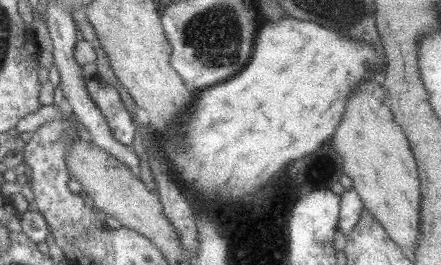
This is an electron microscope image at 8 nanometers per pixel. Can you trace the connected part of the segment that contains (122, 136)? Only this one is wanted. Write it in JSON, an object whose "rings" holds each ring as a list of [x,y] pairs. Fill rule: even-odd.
{"rings":[[[98,76],[86,84],[86,89],[91,100],[97,105],[101,114],[105,116],[113,137],[125,146],[133,143],[136,125],[131,115],[126,111],[117,90]]]}

